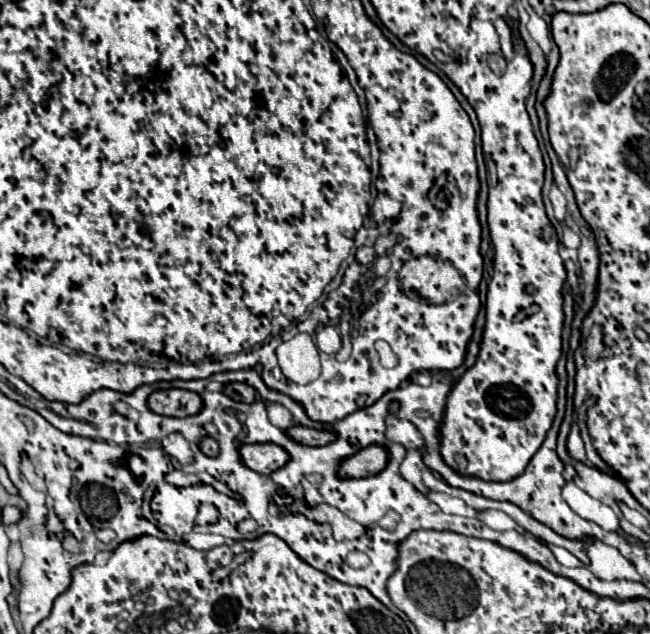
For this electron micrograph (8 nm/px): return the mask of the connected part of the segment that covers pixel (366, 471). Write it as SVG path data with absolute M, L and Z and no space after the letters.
M369 445L367 449L361 449L353 457L345 459L341 463L341 477L369 477L375 473L381 473L387 467L387 449L381 445Z

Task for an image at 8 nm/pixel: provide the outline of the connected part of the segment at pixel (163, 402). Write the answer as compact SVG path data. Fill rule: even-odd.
M167 389L151 393L149 407L159 415L189 417L199 413L199 409L203 409L203 399L197 393L185 389Z

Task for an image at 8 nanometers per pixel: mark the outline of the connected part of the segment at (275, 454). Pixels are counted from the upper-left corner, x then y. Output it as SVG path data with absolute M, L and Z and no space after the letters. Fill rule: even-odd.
M275 443L241 445L239 455L249 469L253 469L261 475L271 475L275 469L281 469L291 459L289 453Z

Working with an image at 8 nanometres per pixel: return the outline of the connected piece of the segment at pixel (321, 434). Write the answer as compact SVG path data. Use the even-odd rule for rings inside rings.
M291 427L287 429L287 435L293 437L297 443L303 443L303 445L315 445L315 447L321 447L321 445L329 445L337 439L337 435L333 431L317 431L317 429L311 429L311 427Z

